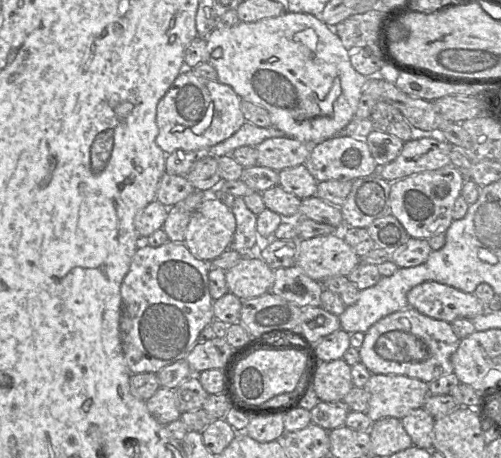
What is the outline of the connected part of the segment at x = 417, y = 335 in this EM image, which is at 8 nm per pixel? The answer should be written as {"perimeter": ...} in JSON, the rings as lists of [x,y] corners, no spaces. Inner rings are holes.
{"perimeter":[[[409,307],[372,325],[365,332],[359,354],[361,362],[372,374],[405,375],[431,382],[453,372],[451,357],[460,341],[451,323],[433,319]]]}

